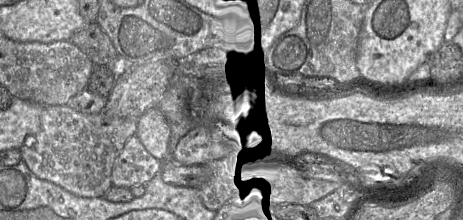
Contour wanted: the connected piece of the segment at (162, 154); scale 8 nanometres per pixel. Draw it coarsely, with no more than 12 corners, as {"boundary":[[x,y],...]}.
{"boundary":[[157,107],[135,136],[153,157],[171,161],[169,124]]}

